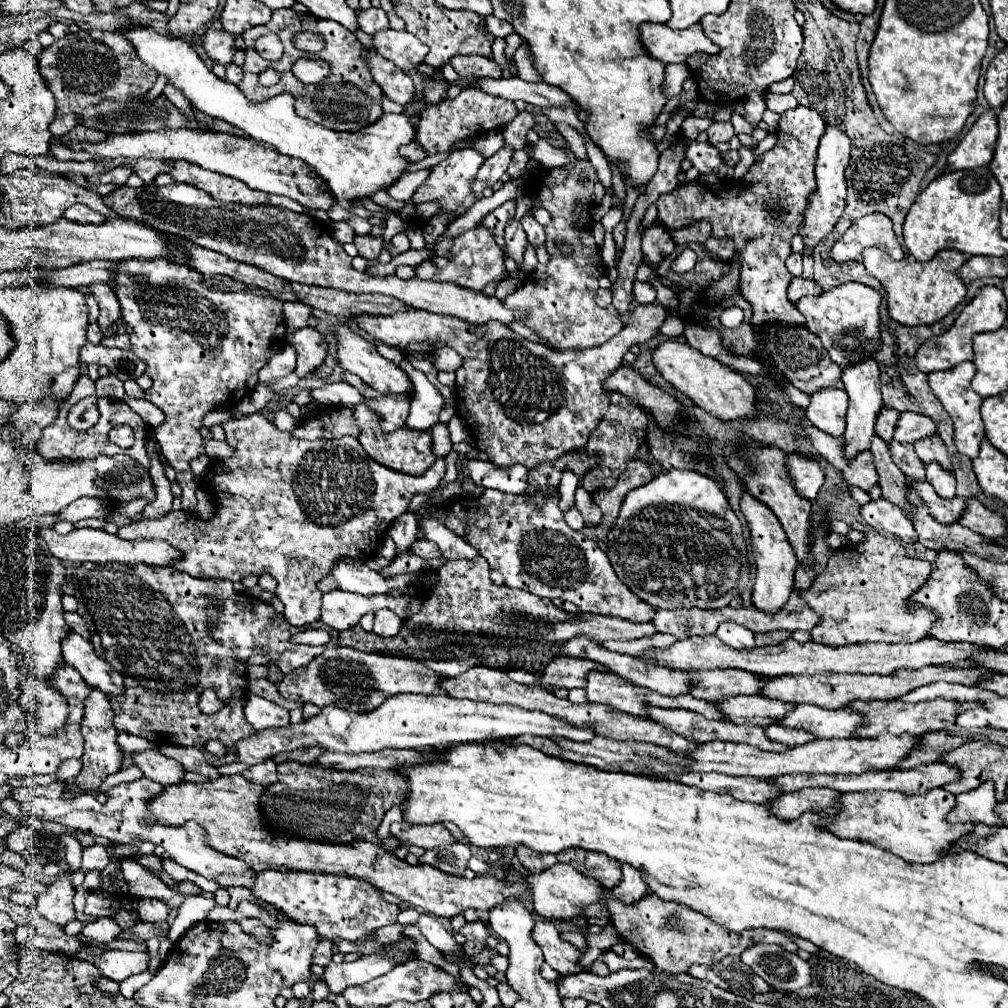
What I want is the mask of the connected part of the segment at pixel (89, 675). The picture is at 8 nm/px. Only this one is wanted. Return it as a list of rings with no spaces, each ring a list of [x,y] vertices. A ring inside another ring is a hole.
[[[69,631],[63,637],[63,659],[67,665],[75,667],[87,685],[97,687],[105,695],[123,693],[123,677],[113,671],[113,667],[95,655],[91,641],[83,639],[79,633]]]

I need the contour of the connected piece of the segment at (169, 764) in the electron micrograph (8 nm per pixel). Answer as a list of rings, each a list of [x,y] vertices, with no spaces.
[[[145,749],[131,755],[133,765],[137,765],[145,777],[161,783],[161,785],[175,785],[183,781],[183,767],[165,755],[161,755],[157,749]]]

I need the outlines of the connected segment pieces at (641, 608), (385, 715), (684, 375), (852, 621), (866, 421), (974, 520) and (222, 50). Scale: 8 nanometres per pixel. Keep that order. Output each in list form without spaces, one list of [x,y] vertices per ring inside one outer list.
[[[485,489],[481,497],[459,497],[459,507],[449,503],[449,507],[441,507],[435,513],[425,513],[423,519],[435,519],[463,537],[487,559],[491,569],[505,577],[507,587],[571,601],[583,613],[623,617],[635,623],[651,621],[653,607],[619,581],[601,547],[563,521],[559,497],[559,491],[547,493],[541,489],[533,495],[509,495],[499,489]]]
[[[401,693],[391,695],[383,701],[381,707],[369,713],[353,713],[339,709],[335,705],[323,707],[319,715],[309,717],[297,725],[287,725],[279,729],[255,731],[251,737],[245,737],[235,745],[237,761],[245,765],[257,765],[267,759],[273,759],[279,753],[295,749],[321,747],[323,751],[337,753],[361,753],[361,751],[381,751],[381,749],[437,749],[449,747],[453,743],[465,741],[493,741],[519,735],[539,735],[553,737],[561,735],[573,741],[589,741],[595,737],[593,729],[575,727],[561,719],[555,719],[543,711],[527,711],[511,705],[493,705],[471,699],[453,699],[449,695],[413,695]]]
[[[665,341],[653,351],[653,365],[663,375],[667,383],[671,383],[677,391],[685,393],[695,405],[703,407],[711,415],[719,419],[731,421],[739,417],[755,417],[755,389],[747,383],[747,379],[733,371],[731,367],[719,363],[715,357],[707,357],[699,353],[699,349],[691,347],[687,341]]]
[[[869,531],[865,535],[865,541],[849,543],[837,549],[829,557],[827,567],[819,573],[819,577],[815,577],[811,587],[799,591],[799,597],[821,615],[819,623],[811,629],[813,641],[839,647],[839,645],[857,645],[857,643],[867,643],[867,641],[915,643],[915,641],[927,639],[937,617],[935,613],[925,609],[925,605],[909,605],[909,601],[927,583],[927,577],[931,571],[933,571],[933,563],[907,557],[905,547],[899,539],[895,537],[889,539],[887,535],[881,535],[877,531]]]
[[[861,361],[859,365],[849,365],[847,369],[843,369],[843,385],[845,391],[849,395],[849,409],[847,409],[847,429],[843,433],[845,437],[845,453],[847,457],[855,457],[859,451],[869,449],[869,441],[875,435],[875,419],[883,407],[883,399],[881,399],[881,391],[879,391],[879,367],[877,361]]]
[[[967,499],[967,509],[963,511],[963,517],[959,517],[959,523],[987,539],[1007,537],[1005,519],[999,513],[985,509],[985,505],[977,499]]]
[[[213,27],[205,33],[203,47],[205,47],[209,59],[219,61],[223,65],[231,63],[235,51],[237,51],[237,47],[235,47],[235,35],[227,33],[225,29],[213,29]]]

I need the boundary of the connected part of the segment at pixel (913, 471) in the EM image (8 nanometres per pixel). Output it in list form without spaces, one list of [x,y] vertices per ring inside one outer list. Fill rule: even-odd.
[[[891,441],[889,443],[889,449],[891,449],[891,459],[895,461],[895,465],[899,465],[899,469],[905,475],[917,477],[917,481],[923,481],[925,479],[923,461],[919,461],[913,445],[901,445],[899,441]]]

